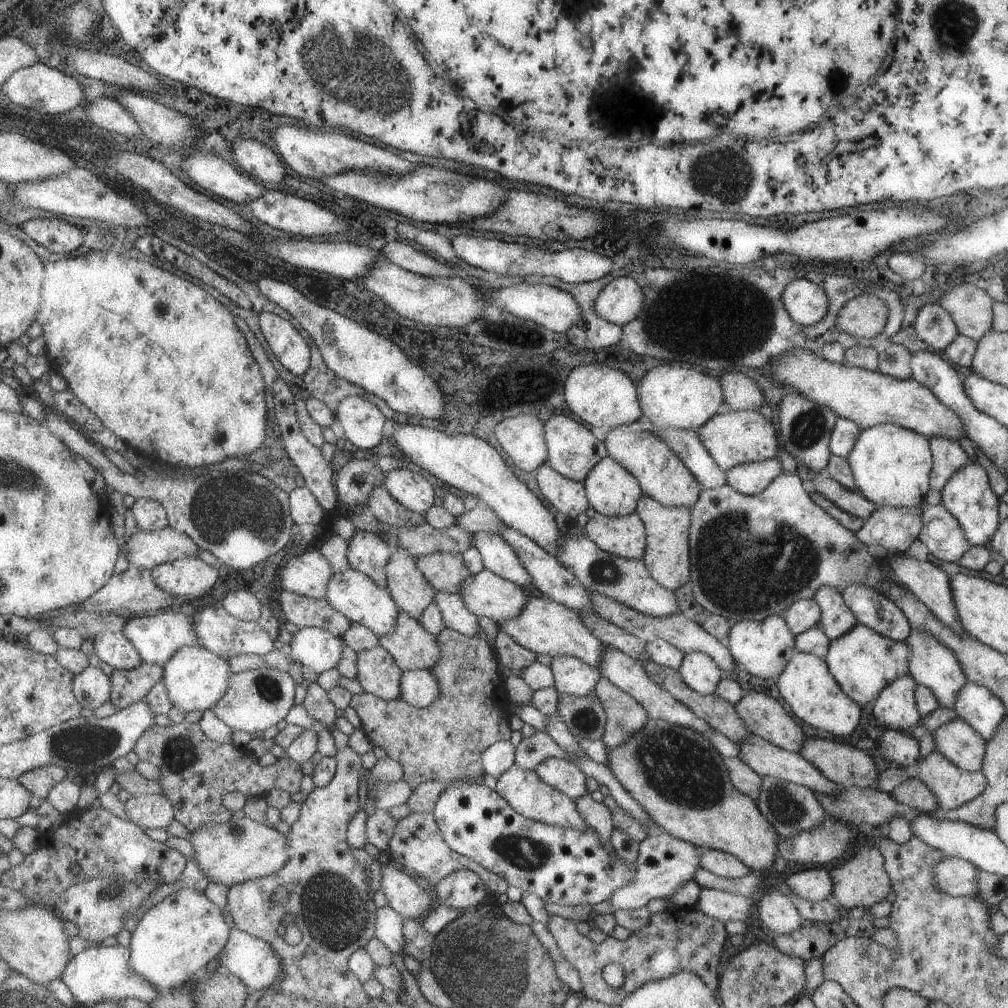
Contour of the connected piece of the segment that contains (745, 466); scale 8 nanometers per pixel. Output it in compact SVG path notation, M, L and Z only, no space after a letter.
M773 457L761 462L739 463L725 472L725 478L733 490L749 496L763 492L771 480L784 472L779 460Z

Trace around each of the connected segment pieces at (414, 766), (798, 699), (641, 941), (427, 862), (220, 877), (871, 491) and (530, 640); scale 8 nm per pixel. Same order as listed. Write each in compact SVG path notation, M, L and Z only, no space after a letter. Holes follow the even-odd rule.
M449 627L445 628L441 634L438 634L438 641L439 646L442 648L442 659L431 668L431 672L434 672L437 675L436 677L439 679L439 682L441 682L441 698L437 698L435 703L431 704L431 706L419 708L418 706L416 707L415 705L409 704L403 699L385 700L384 698L379 698L374 694L365 692L361 694L353 694L353 696L351 696L351 702L349 702L349 706L355 711L361 721L360 729L362 729L365 735L369 738L371 744L380 746L386 752L387 756L403 764L405 782L409 782L409 784L413 786L413 790L417 790L423 782L429 781L442 782L447 786L451 786L461 782L461 780L481 780L483 776L487 774L483 764L483 755L485 752L487 752L489 747L493 746L493 744L510 741L513 735L510 722L510 707L512 700L506 689L506 678L501 674L499 668L501 664L499 664L498 652L495 649L495 641L491 645L491 642L487 640L485 630L481 630L477 636L465 636L465 634Z
M794 651L775 682L781 698L789 705L793 715L805 724L842 737L853 734L855 726L859 724L861 706L843 694L822 658Z
M677 907L651 913L647 924L643 924L639 930L630 931L629 938L625 941L615 940L609 936L600 943L593 943L589 938L579 934L574 920L561 916L550 916L548 927L559 942L565 958L579 970L581 993L585 998L616 1005L645 982L667 978L679 970L693 972L717 996L717 978L720 978L717 976L717 964L719 953L728 935L723 924L724 922L713 920L695 908ZM607 962L621 964L625 974L625 982L621 988L611 988L603 980L602 968Z
M410 813L404 819L398 820L395 836L391 838L390 852L397 863L400 863L407 871L412 874L423 876L430 884L437 886L442 880L445 880L450 874L460 871L461 869L469 869L476 872L489 890L499 894L506 894L509 890L510 883L507 879L495 872L486 869L482 864L475 862L468 856L459 854L447 844L446 837L439 828L438 820L435 813L431 814L415 814Z
M244 816L242 819L232 818L229 822L221 824L217 824L217 822L205 824L205 826L197 828L197 830L191 831L188 841L191 843L194 851L191 858L197 860L201 872L211 882L224 884L229 889L237 883L241 884L275 874L290 859L290 853L286 851L287 842L289 842L287 837L281 834L281 832L277 832L271 825L259 824L259 822L255 822L247 816Z
M875 424L860 430L849 450L847 464L857 490L877 507L915 507L929 490L932 454L928 437L897 424Z
M545 595L529 598L527 606L520 616L496 623L498 632L507 632L515 638L515 642L521 643L525 648L548 654L550 657L571 655L579 657L589 665L599 666L602 662L603 648L605 645L595 636L591 629L583 624L579 613L566 604L555 601Z

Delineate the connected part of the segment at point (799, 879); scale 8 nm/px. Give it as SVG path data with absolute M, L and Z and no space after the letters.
M806 868L789 875L784 883L799 899L809 902L831 900L832 882L826 868Z

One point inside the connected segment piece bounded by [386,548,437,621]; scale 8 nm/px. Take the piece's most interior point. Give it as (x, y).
(410, 587)

